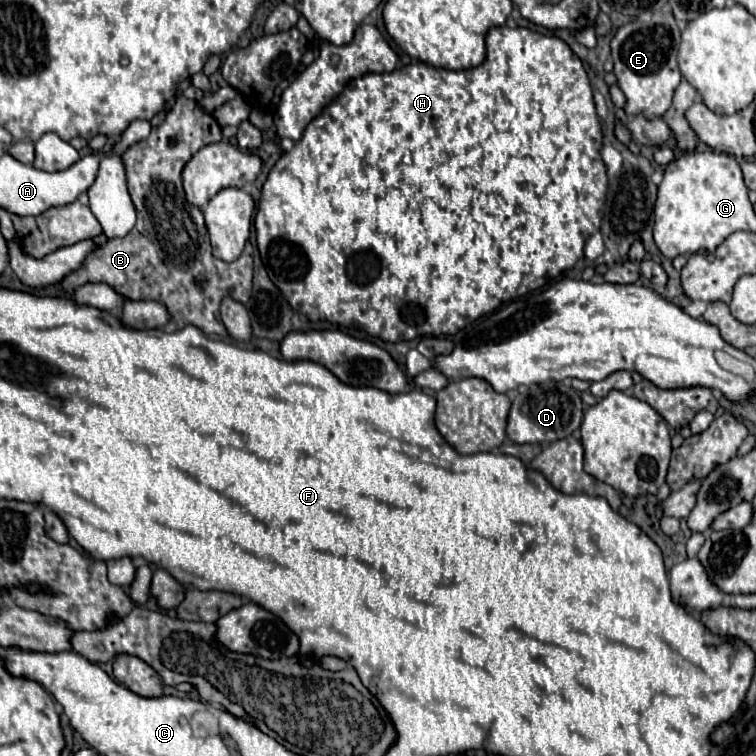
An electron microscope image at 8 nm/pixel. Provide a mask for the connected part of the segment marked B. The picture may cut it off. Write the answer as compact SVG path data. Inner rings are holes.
M179 96L175 106L167 112L165 122L121 154L127 170L129 194L137 208L135 228L125 238L111 238L105 246L97 246L77 272L59 282L59 288L73 292L87 282L103 282L127 300L161 302L169 310L177 330L195 324L207 336L217 334L225 338L227 330L221 322L219 306L225 296L241 304L249 300L253 248L247 242L235 264L217 260L211 254L203 212L187 202L181 180L181 172L191 156L203 146L221 140L223 134L217 120L209 112L203 112L197 102ZM173 138L177 140L175 144L171 142Z

